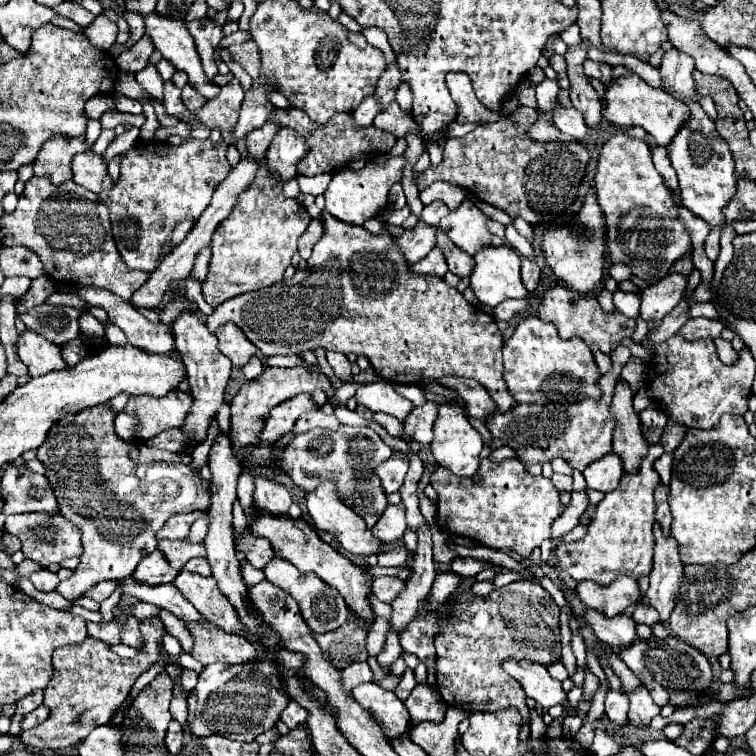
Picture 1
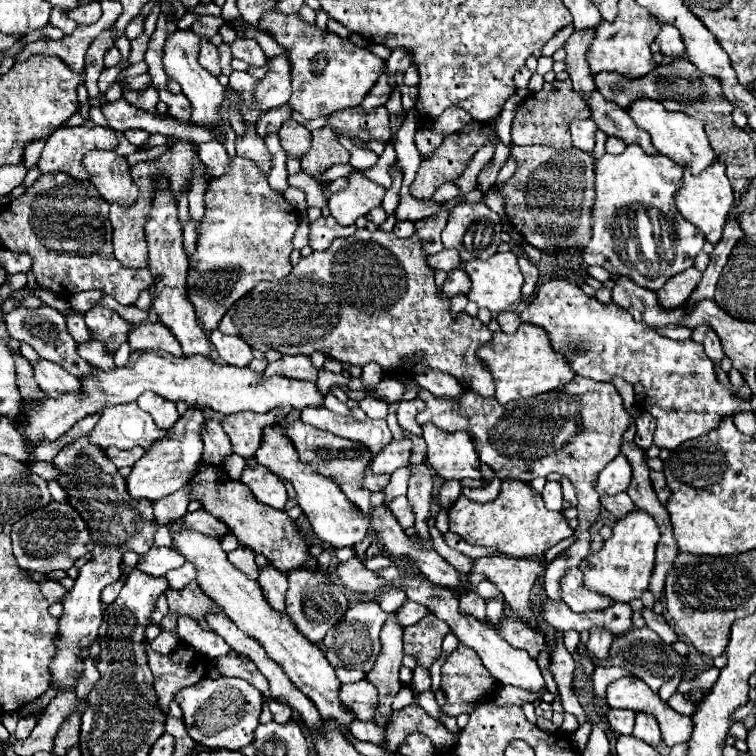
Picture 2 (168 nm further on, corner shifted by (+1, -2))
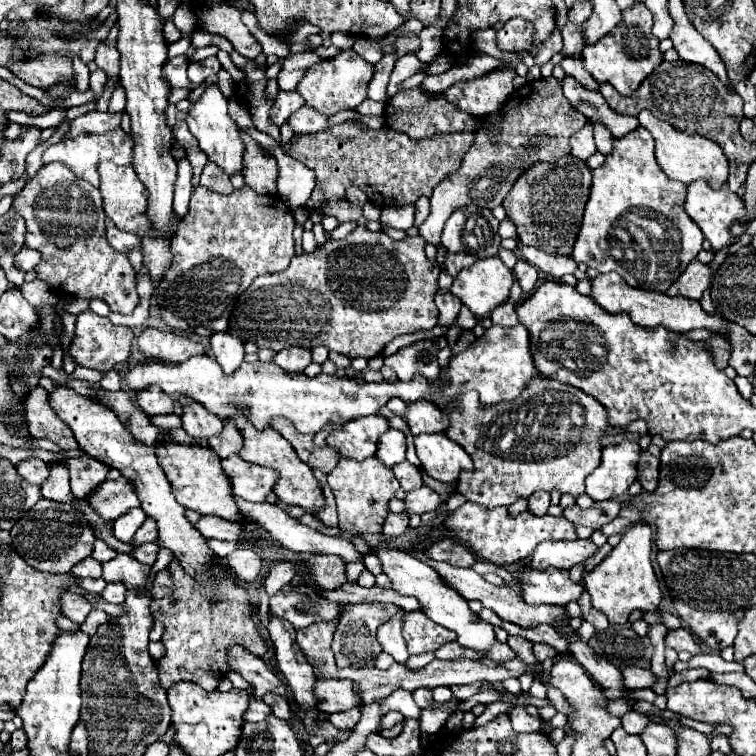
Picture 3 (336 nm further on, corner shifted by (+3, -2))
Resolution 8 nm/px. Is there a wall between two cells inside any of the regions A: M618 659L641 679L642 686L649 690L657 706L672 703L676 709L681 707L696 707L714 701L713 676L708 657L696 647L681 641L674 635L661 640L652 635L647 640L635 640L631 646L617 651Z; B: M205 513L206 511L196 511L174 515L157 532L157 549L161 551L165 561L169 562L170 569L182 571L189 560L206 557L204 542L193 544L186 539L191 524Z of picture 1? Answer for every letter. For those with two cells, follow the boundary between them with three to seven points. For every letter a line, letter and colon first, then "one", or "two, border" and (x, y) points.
A: one
B: two, border (185, 539), (164, 538), (158, 541)

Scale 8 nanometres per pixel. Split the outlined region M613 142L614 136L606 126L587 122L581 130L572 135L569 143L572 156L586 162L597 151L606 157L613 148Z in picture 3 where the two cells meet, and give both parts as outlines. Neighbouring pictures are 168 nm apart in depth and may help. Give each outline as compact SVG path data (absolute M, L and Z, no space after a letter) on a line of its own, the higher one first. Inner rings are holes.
M587 122L581 130L574 133L569 143L572 156L578 158L578 160L586 162L590 156L593 156L597 152L597 146L594 141L591 122Z
M591 122L591 127L593 128L597 151L601 152L601 154L606 157L607 154L610 154L610 151L613 148L614 136L612 136L610 130L602 124Z

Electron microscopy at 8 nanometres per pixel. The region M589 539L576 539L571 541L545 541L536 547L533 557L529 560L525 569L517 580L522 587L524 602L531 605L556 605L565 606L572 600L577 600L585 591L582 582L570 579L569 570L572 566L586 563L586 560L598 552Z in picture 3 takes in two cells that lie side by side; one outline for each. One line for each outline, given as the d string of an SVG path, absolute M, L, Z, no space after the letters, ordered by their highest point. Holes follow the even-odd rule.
M589 539L545 541L538 544L527 565L541 571L547 568L570 570L572 566L586 563L598 550L599 547Z
M526 565L517 580L522 587L524 602L531 605L565 606L577 600L585 591L582 582L570 579L569 570L547 568L546 571Z

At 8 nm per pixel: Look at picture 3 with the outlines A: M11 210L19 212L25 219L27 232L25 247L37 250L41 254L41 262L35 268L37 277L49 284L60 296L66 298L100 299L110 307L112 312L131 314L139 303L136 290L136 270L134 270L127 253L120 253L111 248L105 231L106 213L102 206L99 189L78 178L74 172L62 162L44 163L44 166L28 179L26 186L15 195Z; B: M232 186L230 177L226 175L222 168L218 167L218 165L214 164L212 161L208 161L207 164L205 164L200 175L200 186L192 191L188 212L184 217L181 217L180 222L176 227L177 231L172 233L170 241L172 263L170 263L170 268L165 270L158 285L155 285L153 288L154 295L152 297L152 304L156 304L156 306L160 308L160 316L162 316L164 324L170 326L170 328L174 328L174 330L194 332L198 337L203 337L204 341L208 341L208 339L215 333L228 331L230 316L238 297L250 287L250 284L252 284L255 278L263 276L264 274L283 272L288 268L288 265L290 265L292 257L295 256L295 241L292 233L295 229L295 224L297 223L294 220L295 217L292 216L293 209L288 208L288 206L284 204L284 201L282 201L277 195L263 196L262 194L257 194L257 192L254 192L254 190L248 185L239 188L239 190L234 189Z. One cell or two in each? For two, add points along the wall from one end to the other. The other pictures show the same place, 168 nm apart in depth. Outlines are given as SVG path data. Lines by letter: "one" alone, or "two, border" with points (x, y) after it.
A: one
B: two, border (200, 185), (222, 194), (227, 194), (235, 189)

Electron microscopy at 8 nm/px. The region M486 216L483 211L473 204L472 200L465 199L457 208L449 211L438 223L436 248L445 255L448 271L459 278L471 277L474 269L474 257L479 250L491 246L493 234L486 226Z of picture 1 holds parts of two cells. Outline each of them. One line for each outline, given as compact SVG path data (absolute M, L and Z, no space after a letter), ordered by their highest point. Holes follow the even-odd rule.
M465 199L440 220L438 230L446 233L446 237L449 237L449 241L453 242L457 249L475 257L479 250L491 246L493 234L485 223L486 216L483 211L477 208L472 200Z
M441 230L437 232L436 248L439 248L445 255L449 272L461 279L471 277L474 269L474 257L457 249L457 246L449 241L449 237L446 237L446 233L442 233Z

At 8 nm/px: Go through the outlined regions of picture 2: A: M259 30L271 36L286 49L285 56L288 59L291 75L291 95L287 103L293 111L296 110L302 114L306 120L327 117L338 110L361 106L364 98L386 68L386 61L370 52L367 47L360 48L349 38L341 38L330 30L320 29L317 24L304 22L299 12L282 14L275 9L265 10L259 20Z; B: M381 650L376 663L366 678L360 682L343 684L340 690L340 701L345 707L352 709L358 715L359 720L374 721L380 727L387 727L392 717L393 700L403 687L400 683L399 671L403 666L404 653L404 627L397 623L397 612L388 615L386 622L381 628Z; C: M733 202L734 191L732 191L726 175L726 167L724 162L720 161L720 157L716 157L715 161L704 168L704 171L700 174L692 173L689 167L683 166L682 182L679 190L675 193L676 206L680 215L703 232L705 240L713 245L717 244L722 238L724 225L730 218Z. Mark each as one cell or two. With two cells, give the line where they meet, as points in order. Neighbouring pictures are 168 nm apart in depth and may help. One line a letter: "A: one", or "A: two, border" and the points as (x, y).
A: one
B: two, border (364, 679), (367, 679), (376, 688), (376, 711), (372, 717), (373, 720)
C: one

